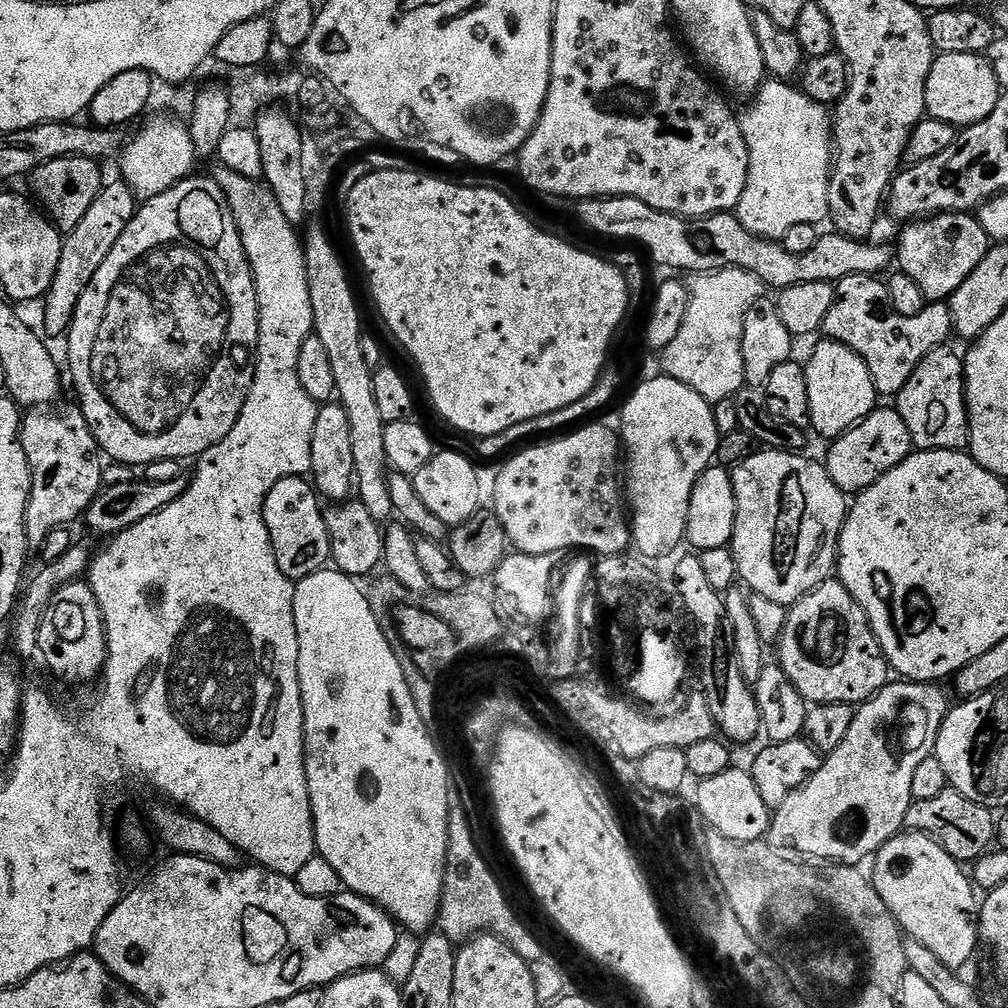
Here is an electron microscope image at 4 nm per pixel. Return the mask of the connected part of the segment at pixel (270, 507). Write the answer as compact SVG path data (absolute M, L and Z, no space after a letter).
M303 476L282 478L282 482L278 482L274 490L266 494L266 530L270 530L270 542L274 546L282 574L286 574L293 582L302 581L310 574L321 571L332 555L332 539L324 521L325 509L320 508L320 504L322 500L315 487Z

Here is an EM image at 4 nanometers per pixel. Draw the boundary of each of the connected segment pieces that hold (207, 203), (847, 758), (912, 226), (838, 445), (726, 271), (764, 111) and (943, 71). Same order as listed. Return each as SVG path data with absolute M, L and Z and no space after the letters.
M193 174L187 180L179 180L174 187L158 194L143 206L137 207L136 217L122 230L122 238L114 242L114 250L106 254L106 262L98 266L98 274L86 286L86 294L74 310L72 327L66 333L68 340L68 364L72 367L72 380L76 383L76 392L80 395L78 407L83 412L88 428L94 434L101 453L120 464L143 466L159 460L191 461L210 446L222 442L234 422L242 414L242 406L248 397L250 386L254 382L256 369L256 351L258 350L258 298L256 283L242 238L238 234L236 219L232 207L228 205L222 186L211 175Z
M903 678L897 679L895 682L885 684L884 689L877 696L870 697L869 700L865 700L863 704L856 708L856 717L854 722L850 722L850 730L846 730L846 738L842 738L842 742L838 742L836 749L824 756L824 765L820 767L818 774L814 774L805 784L798 786L798 790L794 790L794 794L790 794L790 798L786 798L786 802L782 802L782 806L778 806L771 813L766 840L773 848L781 850L793 848L794 851L801 852L804 855L801 857L811 858L816 862L835 862L849 866L860 866L863 865L864 859L867 861L869 858L875 857L876 851L882 845L900 835L905 827L906 810L910 810L913 801L912 784L914 773L917 772L918 766L927 756L935 753L936 739L940 733L942 722L947 718L950 711L950 703L948 704L948 696L940 689L943 687L939 683L917 684Z
M942 212L935 216L905 223L903 228L900 248L898 244L899 271L910 274L910 278L914 278L914 282L918 282L922 294L926 294L929 302L944 302L951 298L958 290L958 286L962 286L962 282L966 282L966 278L970 278L974 266L978 266L978 262L982 262L982 258L986 258L990 247L986 230L982 230L975 215L966 212Z
M877 407L865 420L855 424L848 432L844 432L836 440L831 441L826 459L826 467L830 478L846 494L859 494L878 478L885 476L894 466L898 466L911 456L914 449L910 430L906 430L906 422L897 414L895 407Z
M722 268L718 272L702 272L691 277L688 284L688 309L682 322L682 330L668 348L663 349L663 371L673 376L678 382L690 386L703 400L715 406L723 400L735 398L738 390L746 387L744 367L742 366L742 322L746 318L746 310L750 310L753 302L765 295L766 285L753 272L741 268Z
M765 79L751 97L752 105L739 117L740 129L746 138L750 166L746 174L746 190L734 210L734 214L750 230L750 234L764 236L768 240L783 241L786 230L798 222L817 226L829 219L828 179L832 176L832 116L823 104L814 102L799 87L786 80Z
M945 52L937 55L932 62L930 78L926 82L926 112L931 119L941 120L947 124L957 126L980 124L994 110L994 106L1000 100L1001 91L987 55L978 52Z

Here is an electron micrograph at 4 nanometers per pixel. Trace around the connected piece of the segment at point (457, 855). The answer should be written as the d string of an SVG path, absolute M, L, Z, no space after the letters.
M455 804L448 809L448 865L444 871L444 893L440 899L440 915L438 917L439 931L444 936L450 938L452 943L463 946L472 939L484 933L499 936L505 940L514 951L526 961L534 961L542 954L542 948L536 941L536 936L512 913L512 908L508 905L508 900L504 897L504 892L500 889L500 884L496 881L496 876L492 873L490 865L484 861L484 856L480 853L480 848L476 845L476 836L472 833L472 824L468 821L468 812L465 805Z

